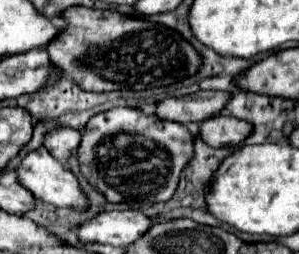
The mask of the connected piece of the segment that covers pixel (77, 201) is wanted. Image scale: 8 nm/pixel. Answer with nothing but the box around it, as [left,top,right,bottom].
[17,147,85,209]

